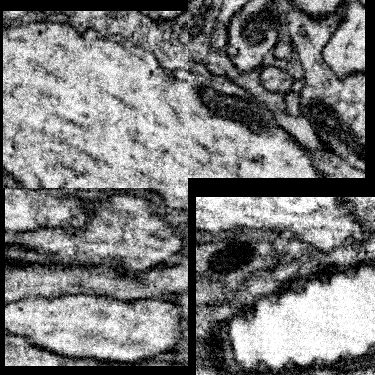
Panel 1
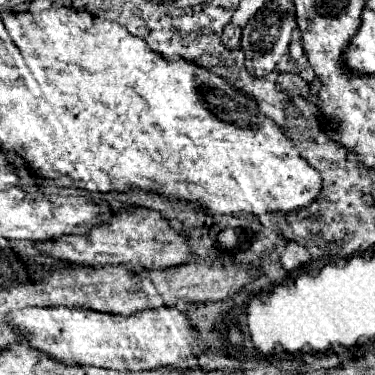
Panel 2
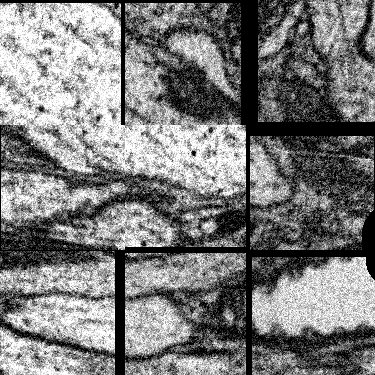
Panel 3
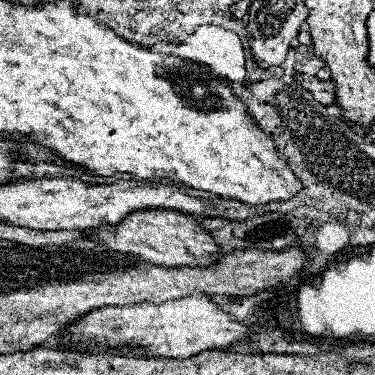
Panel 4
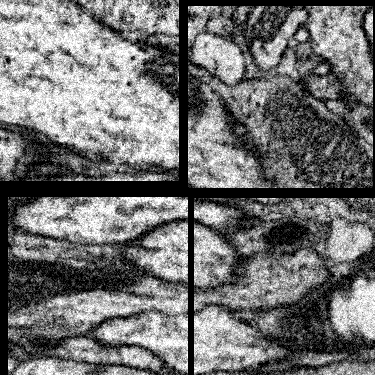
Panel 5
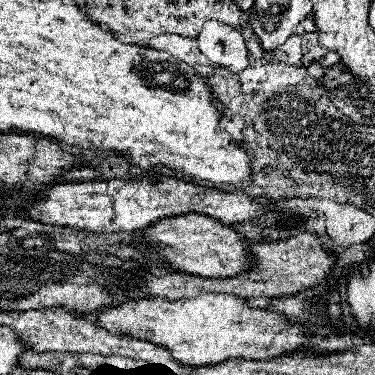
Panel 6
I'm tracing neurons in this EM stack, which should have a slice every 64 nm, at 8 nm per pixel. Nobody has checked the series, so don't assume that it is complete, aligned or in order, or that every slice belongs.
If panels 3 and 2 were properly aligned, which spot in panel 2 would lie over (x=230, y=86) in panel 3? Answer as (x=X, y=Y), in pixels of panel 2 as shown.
(x=252, y=93)

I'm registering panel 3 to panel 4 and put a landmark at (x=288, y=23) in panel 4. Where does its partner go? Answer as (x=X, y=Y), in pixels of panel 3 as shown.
(x=291, y=9)

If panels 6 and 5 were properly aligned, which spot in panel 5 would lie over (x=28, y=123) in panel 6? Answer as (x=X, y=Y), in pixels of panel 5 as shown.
(x=19, y=116)

